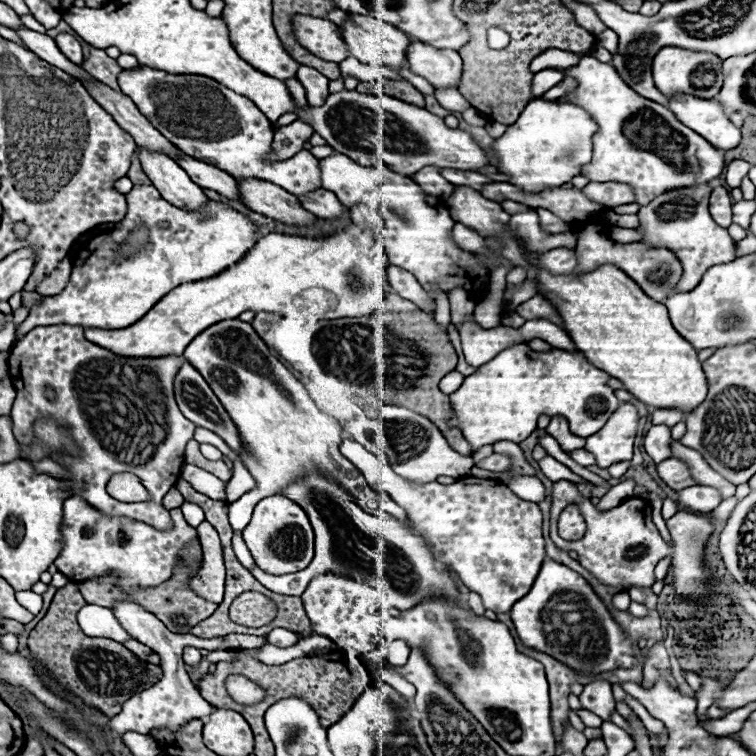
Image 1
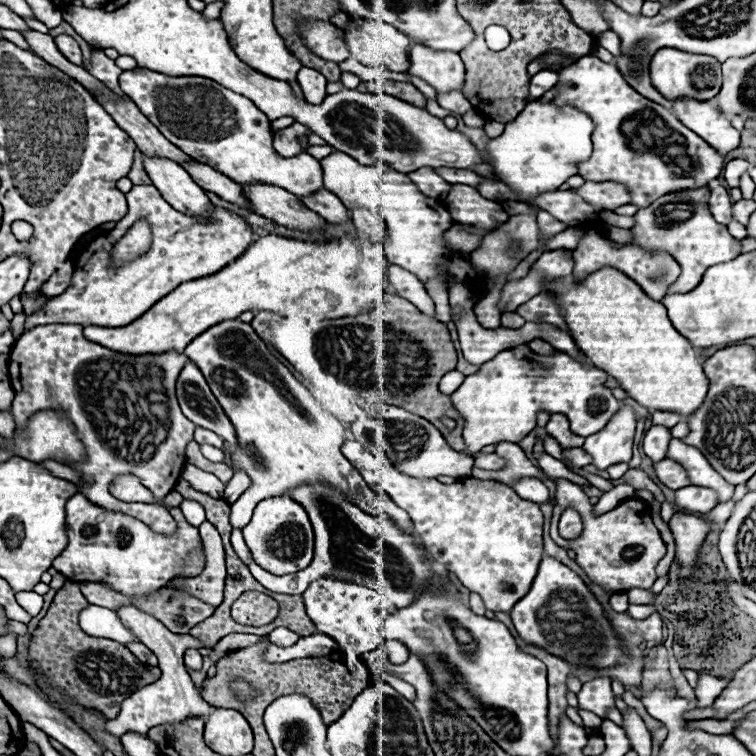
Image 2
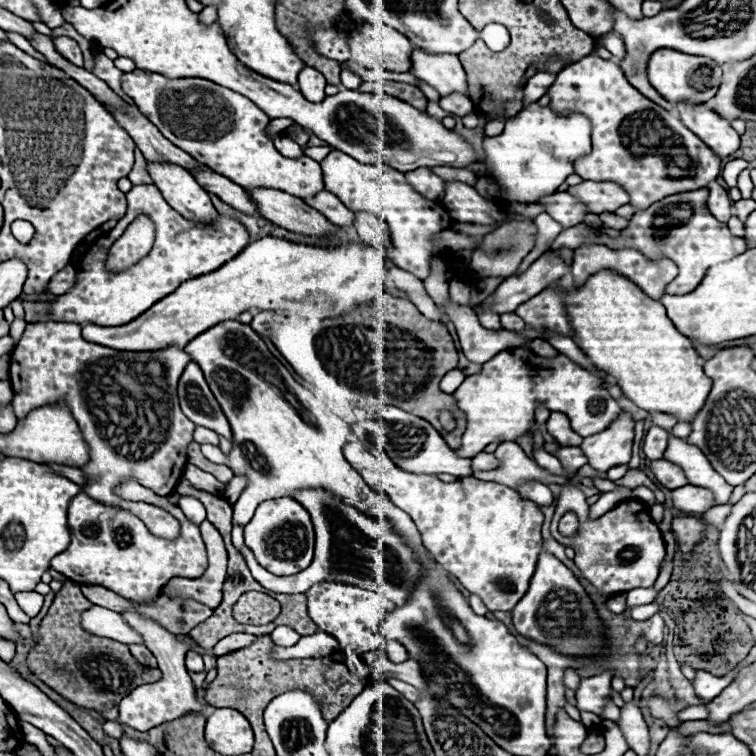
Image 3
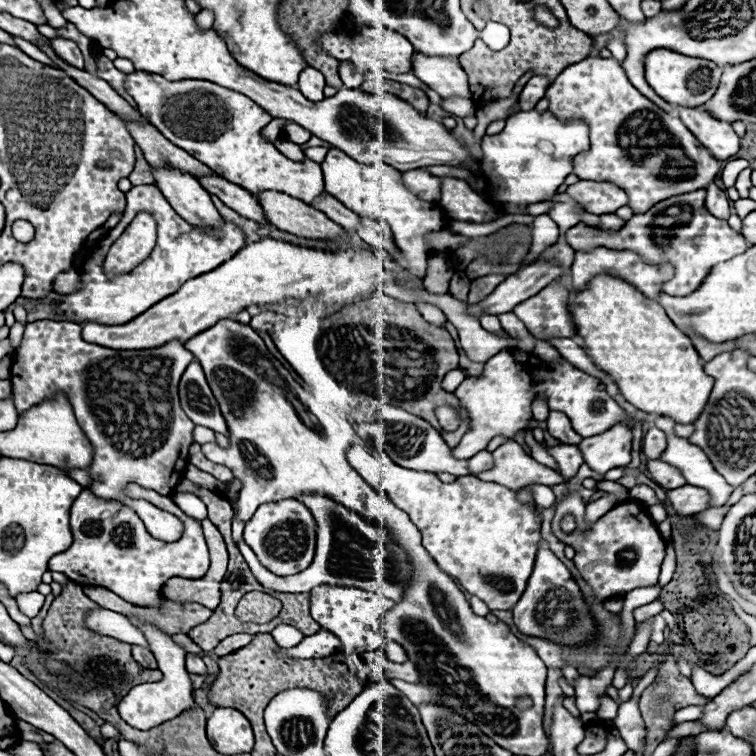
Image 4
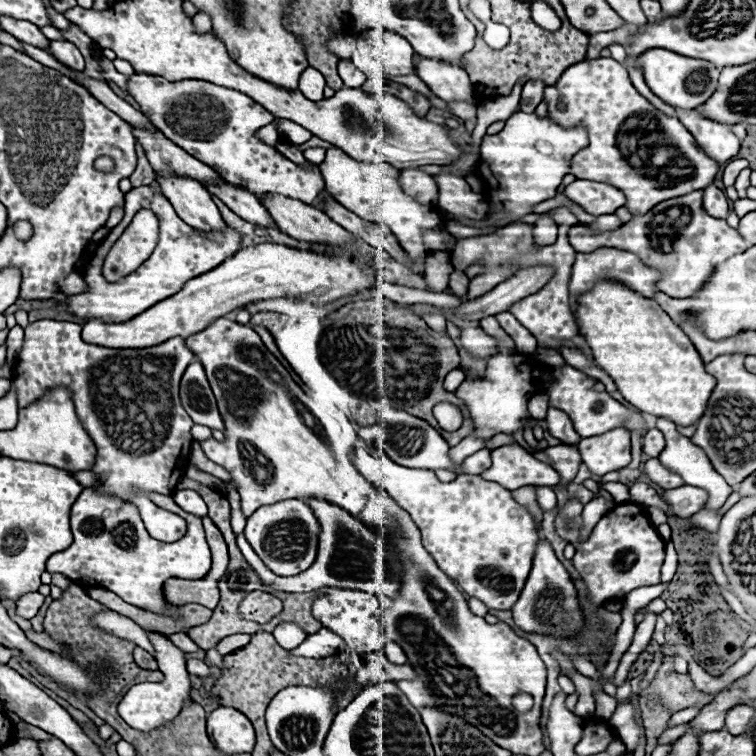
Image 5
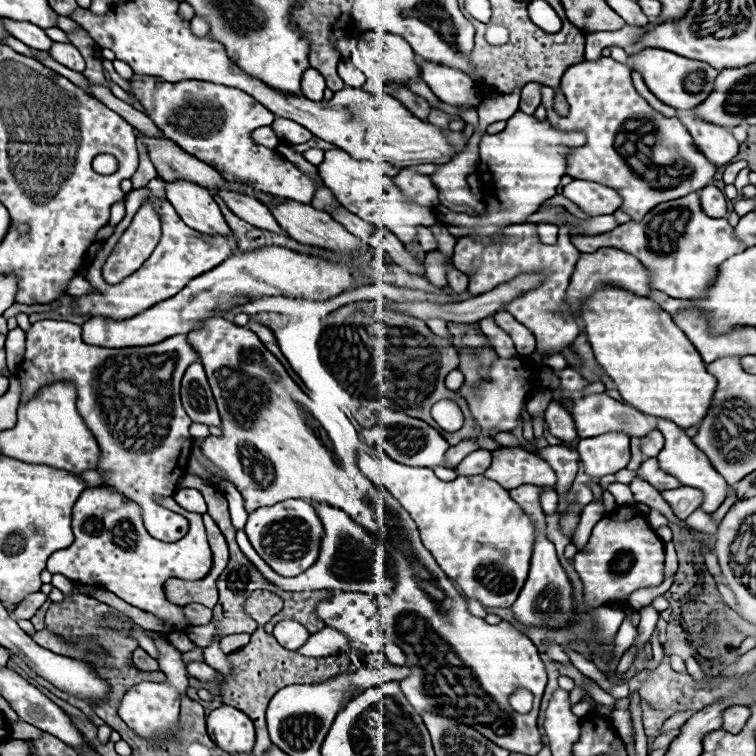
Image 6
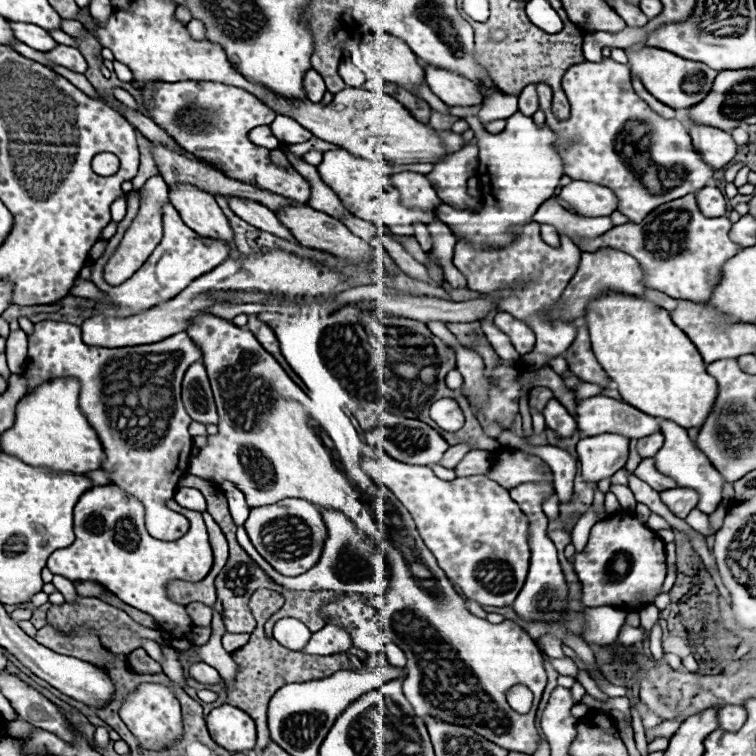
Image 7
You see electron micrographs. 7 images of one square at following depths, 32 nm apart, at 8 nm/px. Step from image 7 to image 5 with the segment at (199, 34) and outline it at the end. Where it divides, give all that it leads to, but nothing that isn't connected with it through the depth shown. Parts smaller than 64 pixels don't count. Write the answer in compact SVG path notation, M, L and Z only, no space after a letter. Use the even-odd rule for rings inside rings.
M198 12L198 14L192 18L192 22L194 22L198 34L206 34L206 32L212 30L212 18L210 18L206 12Z

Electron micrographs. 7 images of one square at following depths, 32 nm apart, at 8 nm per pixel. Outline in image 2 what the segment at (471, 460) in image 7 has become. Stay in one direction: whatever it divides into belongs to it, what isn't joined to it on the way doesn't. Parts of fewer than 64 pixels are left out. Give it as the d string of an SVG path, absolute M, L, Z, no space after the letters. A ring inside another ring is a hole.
M488 454L488 456L480 456L476 462L474 462L476 468L482 468L482 470L502 470L506 466L506 460L496 456L496 454Z

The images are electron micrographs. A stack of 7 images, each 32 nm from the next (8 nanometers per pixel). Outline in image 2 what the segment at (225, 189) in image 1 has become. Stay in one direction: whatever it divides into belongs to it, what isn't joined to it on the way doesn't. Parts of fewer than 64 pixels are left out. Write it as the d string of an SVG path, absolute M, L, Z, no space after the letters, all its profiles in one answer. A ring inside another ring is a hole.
M188 160L182 164L186 168L186 172L192 176L194 182L198 182L204 190L210 190L210 192L216 192L218 196L222 196L224 200L228 202L234 202L242 208L248 208L246 204L246 198L242 196L242 186L236 184L232 178L228 178L226 174L218 172L216 168L208 166L208 164L202 164L202 162L196 162L196 160Z

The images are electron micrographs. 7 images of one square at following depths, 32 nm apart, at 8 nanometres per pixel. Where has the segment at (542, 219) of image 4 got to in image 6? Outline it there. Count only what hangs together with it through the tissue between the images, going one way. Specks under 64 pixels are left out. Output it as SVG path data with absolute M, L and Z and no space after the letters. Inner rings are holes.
M540 222L538 224L538 240L542 244L556 244L558 238L558 226L550 222Z

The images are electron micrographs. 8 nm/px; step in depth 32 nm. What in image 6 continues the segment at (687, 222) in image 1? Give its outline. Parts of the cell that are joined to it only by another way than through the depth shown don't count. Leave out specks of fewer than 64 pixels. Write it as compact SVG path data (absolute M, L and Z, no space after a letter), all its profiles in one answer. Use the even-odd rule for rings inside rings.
M698 192L658 204L642 220L630 220L598 236L582 236L574 230L570 234L570 240L580 252L594 252L598 248L618 248L638 256L638 260L654 274L652 288L674 298L702 296L702 292L706 292L706 288L710 286L710 280L714 280L718 264L746 250L746 244L734 236L734 228L726 222L726 218L710 218L702 212ZM664 220L666 222L684 220L688 224L662 226Z

